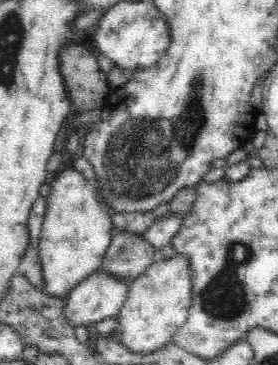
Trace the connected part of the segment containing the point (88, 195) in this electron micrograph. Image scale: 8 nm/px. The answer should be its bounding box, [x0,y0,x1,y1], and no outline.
[38,167,113,300]

